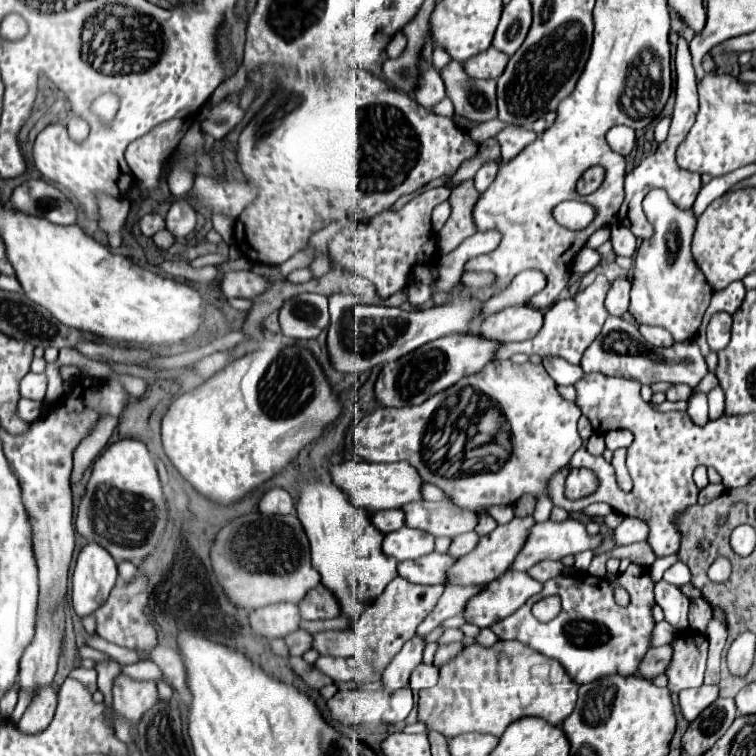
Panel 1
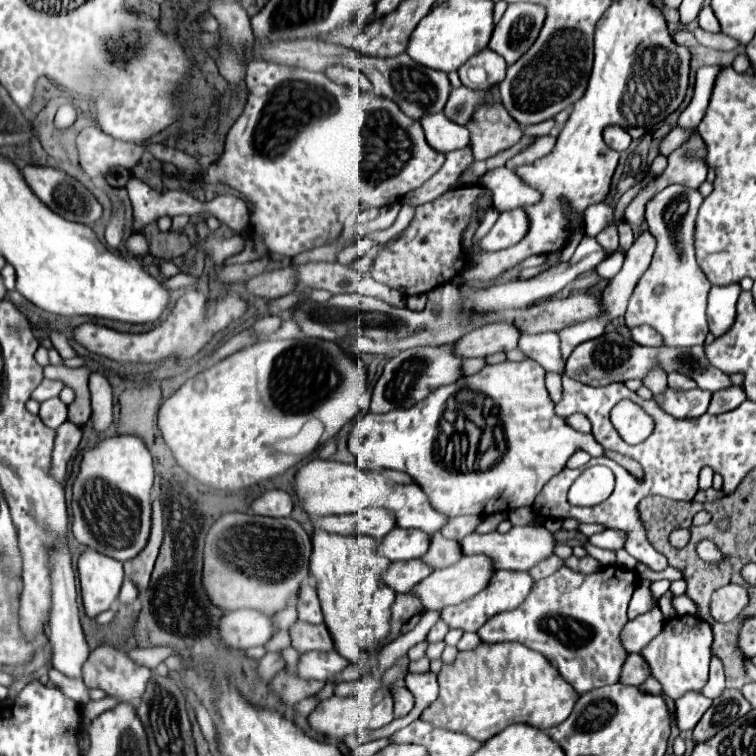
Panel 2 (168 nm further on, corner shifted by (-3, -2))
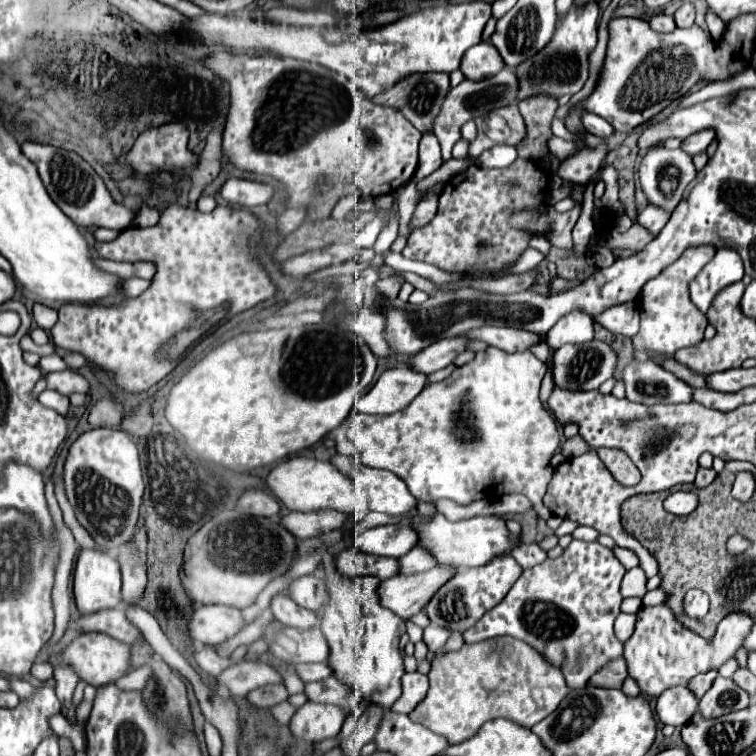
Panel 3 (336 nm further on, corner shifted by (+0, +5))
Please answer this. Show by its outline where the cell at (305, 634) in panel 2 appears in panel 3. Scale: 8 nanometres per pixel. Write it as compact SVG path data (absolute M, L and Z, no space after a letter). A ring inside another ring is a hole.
M275 595L271 599L271 611L273 611L273 617L277 621L281 621L283 625L289 625L289 627L311 629L311 627L319 625L319 617L313 611L301 609L287 595Z

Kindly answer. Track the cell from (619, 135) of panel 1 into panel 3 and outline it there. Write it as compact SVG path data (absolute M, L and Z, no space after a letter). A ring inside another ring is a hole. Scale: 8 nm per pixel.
M583 113L581 115L581 125L583 125L583 129L587 131L587 133L591 133L591 135L597 135L597 137L601 137L601 139L607 139L607 137L611 137L611 133L613 133L613 127L603 119L603 117L599 117L599 115L595 115L595 113Z

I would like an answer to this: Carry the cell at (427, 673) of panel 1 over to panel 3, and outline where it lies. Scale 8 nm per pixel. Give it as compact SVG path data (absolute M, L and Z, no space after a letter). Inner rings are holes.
M405 673L403 677L401 677L401 689L403 689L403 693L401 693L401 697L399 697L399 701L391 707L393 711L397 711L397 713L411 713L415 707L417 707L417 703L427 695L427 689L429 689L429 681L427 681L427 677L425 675L421 675L421 673Z

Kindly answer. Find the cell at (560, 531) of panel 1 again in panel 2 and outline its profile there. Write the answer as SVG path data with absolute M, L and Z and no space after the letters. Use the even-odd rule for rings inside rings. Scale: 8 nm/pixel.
M514 526L510 532L500 534L500 532L490 532L490 534L468 534L466 538L460 540L460 546L466 556L470 554L486 554L494 560L496 568L504 570L530 570L536 566L540 560L546 560L548 556L554 554L556 548L556 538L550 530L544 526Z

